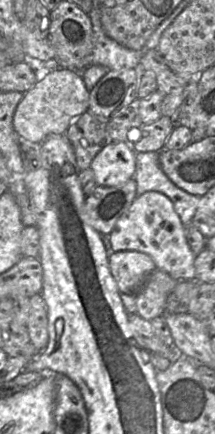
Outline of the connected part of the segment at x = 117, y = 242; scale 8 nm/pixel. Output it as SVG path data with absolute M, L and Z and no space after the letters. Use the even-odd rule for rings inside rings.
M148 191L136 196L128 210L118 219L109 234L113 252L138 251L149 255L156 268L176 281L196 280L194 260L184 233L184 224L164 194Z

